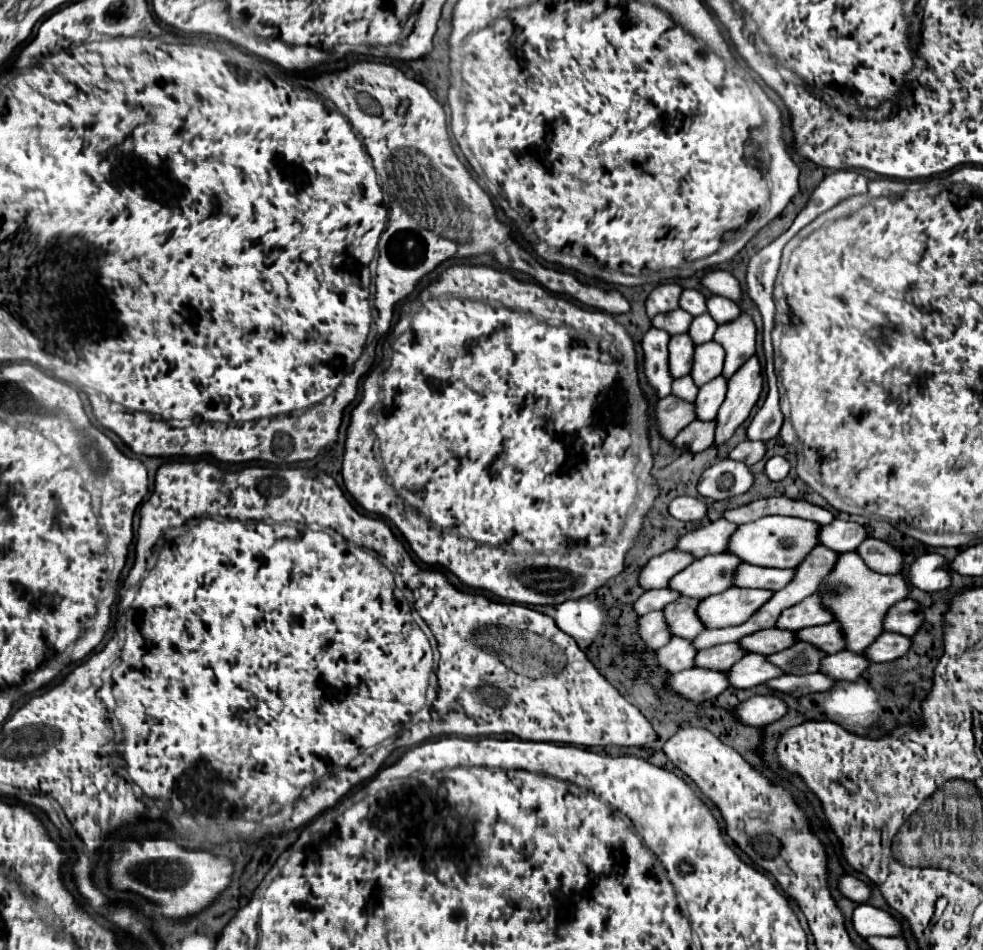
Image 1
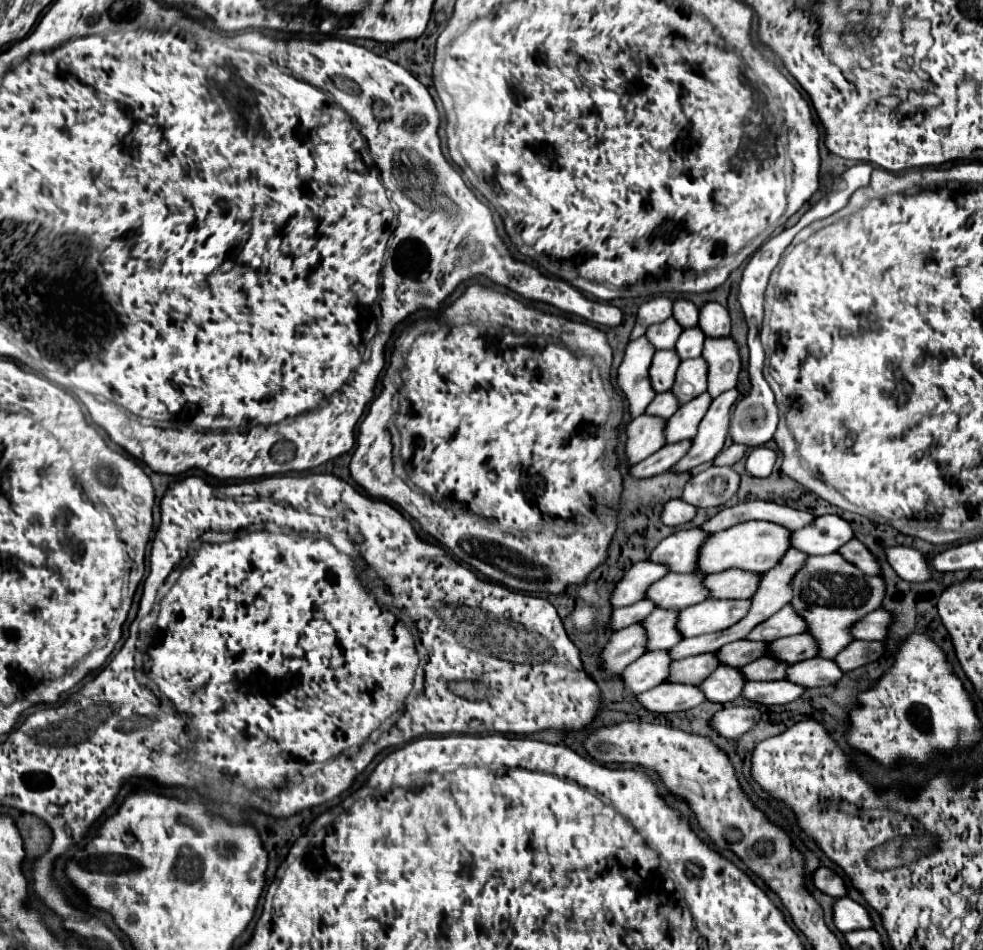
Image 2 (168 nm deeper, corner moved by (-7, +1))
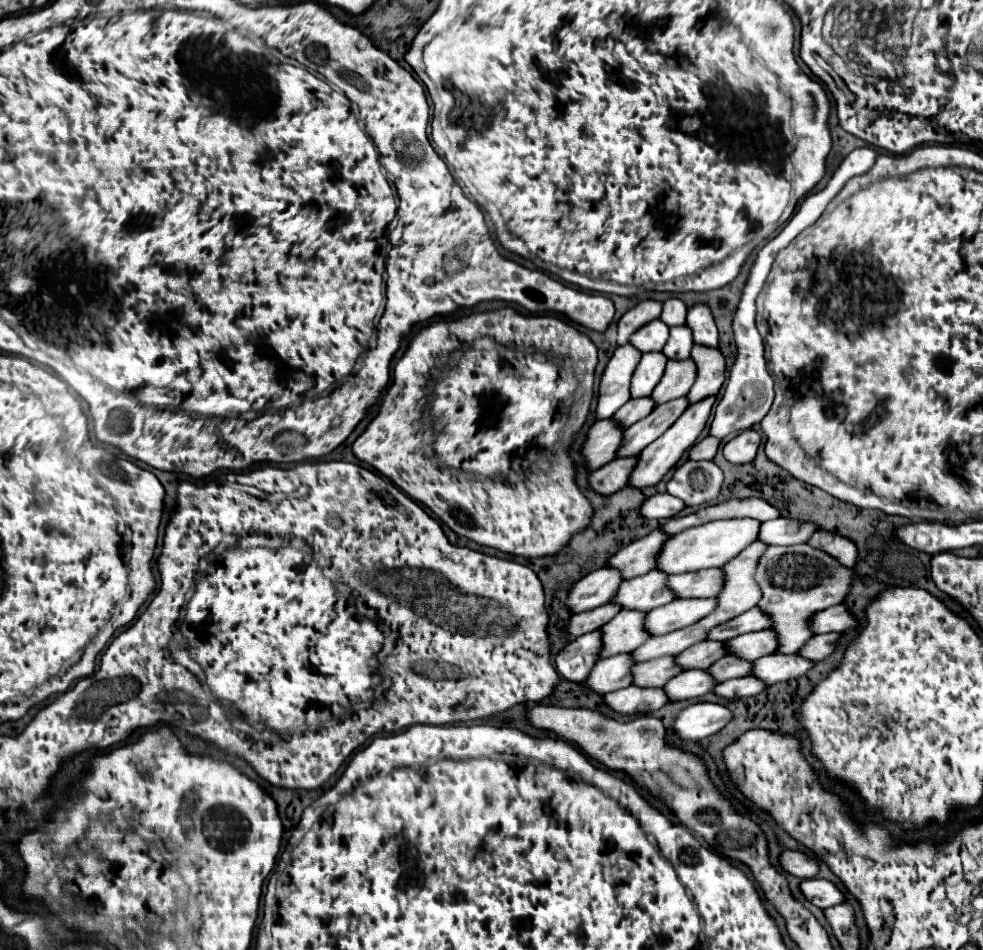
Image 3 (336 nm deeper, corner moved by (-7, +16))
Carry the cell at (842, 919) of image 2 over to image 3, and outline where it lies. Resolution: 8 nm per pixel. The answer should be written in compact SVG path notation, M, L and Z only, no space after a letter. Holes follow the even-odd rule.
M819 878L803 880L799 884L799 890L811 904L815 904L819 908L837 906L837 904L843 902L843 894L837 890L835 884L831 884L827 880L819 880Z

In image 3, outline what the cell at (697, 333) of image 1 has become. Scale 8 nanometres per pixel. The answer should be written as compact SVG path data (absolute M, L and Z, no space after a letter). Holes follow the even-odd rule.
M671 328L671 336L663 348L667 360L687 360L693 348L693 338L689 336L689 328Z

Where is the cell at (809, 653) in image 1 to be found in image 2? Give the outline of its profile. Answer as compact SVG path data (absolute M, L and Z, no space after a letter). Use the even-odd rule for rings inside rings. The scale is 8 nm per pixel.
M763 655L761 659L755 659L753 663L747 663L741 671L749 681L777 681L777 679L785 679L785 671L787 671L787 663L783 663L777 657L767 659L767 655Z

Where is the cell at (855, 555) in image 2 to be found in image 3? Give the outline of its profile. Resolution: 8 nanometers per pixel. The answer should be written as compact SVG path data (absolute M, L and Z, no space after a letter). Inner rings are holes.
M819 530L815 532L809 540L807 540L809 546L813 548L819 548L823 552L827 552L829 556L833 556L841 566L853 566L855 560L857 560L857 548L853 542L845 540L843 536L837 536L837 534L831 534L831 532L825 532L825 530Z

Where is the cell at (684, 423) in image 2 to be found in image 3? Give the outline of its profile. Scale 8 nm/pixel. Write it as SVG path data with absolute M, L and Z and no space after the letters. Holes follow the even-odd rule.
M687 398L671 400L669 404L657 406L649 416L635 422L633 426L625 428L621 446L617 450L617 458L623 456L637 456L645 446L649 446L653 440L657 440L687 408Z

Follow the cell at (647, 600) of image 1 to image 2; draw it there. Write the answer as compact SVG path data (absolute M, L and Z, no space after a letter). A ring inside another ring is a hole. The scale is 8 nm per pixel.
M641 599L629 607L619 607L613 611L613 619L611 619L611 627L615 631L629 627L631 623L637 623L645 617L649 617L649 613L653 613L657 609L657 603L653 603L651 599Z

